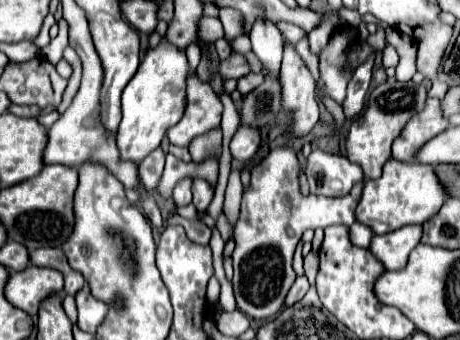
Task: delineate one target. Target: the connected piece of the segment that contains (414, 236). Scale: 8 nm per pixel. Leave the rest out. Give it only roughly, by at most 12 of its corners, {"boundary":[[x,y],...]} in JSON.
{"boundary":[[421,226],[373,236],[369,250],[385,270],[401,270]]}

